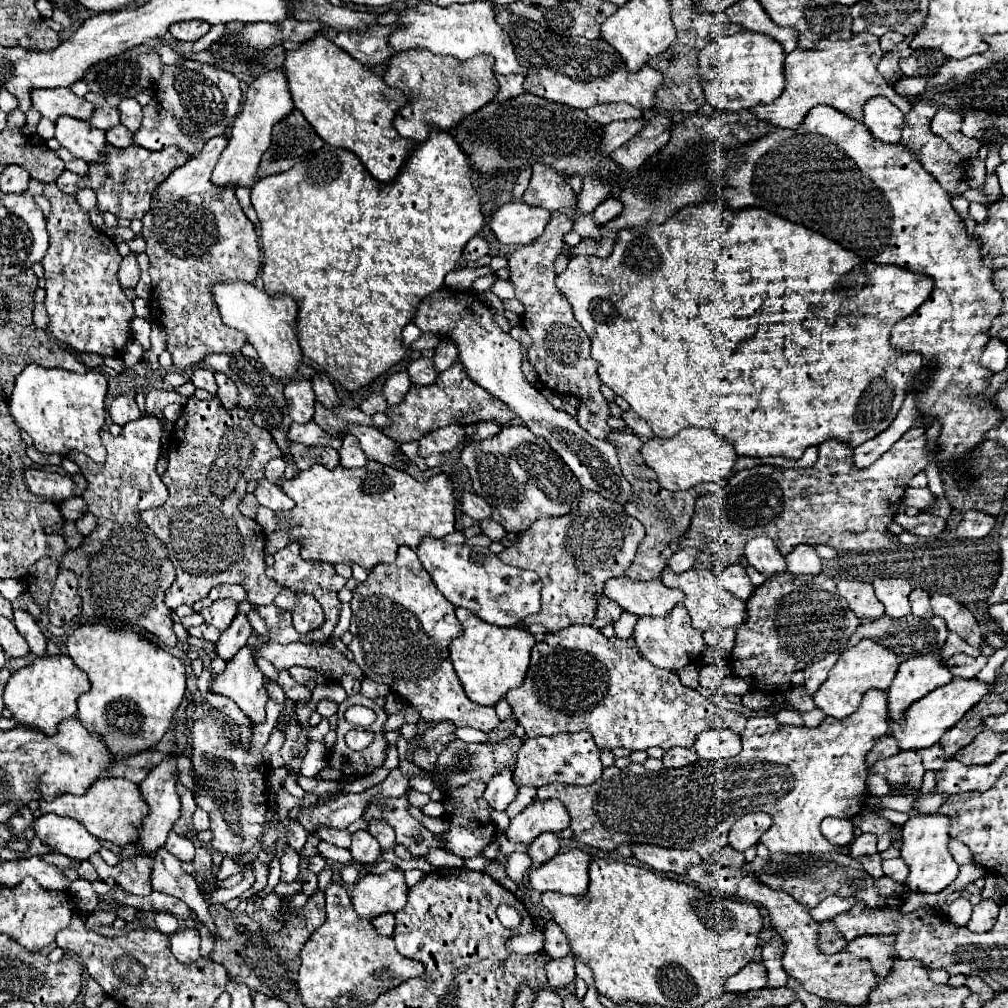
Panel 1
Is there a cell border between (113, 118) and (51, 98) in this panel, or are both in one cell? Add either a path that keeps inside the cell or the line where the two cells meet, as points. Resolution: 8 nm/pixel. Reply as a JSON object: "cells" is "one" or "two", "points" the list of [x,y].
{"cells":"two","points":[[85,98],[88,101],[94,103],[95,105],[94,114],[91,116],[89,122]]}

